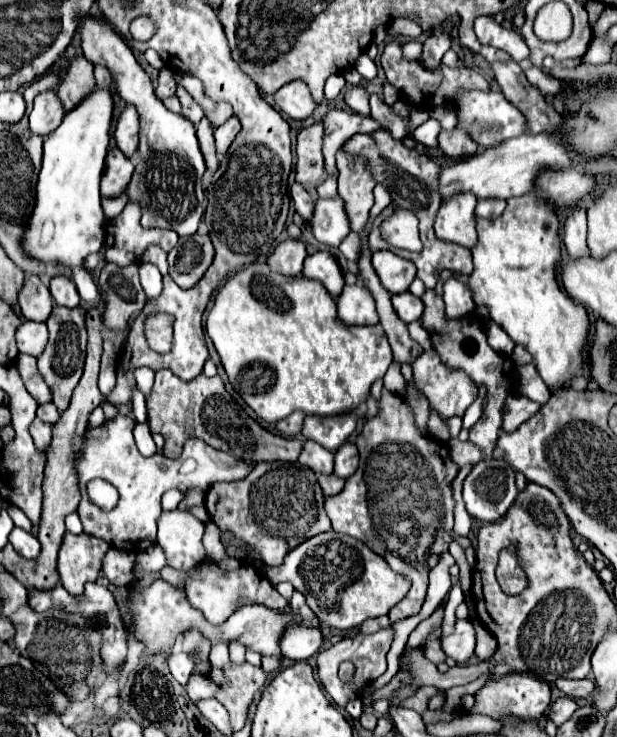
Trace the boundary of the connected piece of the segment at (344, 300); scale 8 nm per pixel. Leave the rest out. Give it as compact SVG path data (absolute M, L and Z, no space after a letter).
M356 283L346 285L338 297L338 315L346 325L376 325L378 313L372 293Z

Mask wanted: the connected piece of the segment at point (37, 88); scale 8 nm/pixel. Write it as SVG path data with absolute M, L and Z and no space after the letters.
M48 73L48 75L40 77L40 79L38 79L38 81L34 81L32 85L28 85L28 89L26 89L26 93L24 93L26 103L28 103L28 105L32 105L32 99L34 99L40 91L46 91L46 89L56 89L56 85L58 85L58 75Z

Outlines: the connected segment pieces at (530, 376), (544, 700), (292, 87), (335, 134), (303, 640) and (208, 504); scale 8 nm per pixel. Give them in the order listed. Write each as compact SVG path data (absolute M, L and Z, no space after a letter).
M524 365L518 369L520 375L520 391L530 397L532 401L546 405L550 399L550 389L546 387L546 383L542 381L542 377L538 377L538 371L534 365Z
M512 673L504 675L497 679L489 680L482 691L476 693L476 705L472 709L472 713L484 713L490 715L494 719L504 719L504 717L516 717L516 719L540 719L544 715L544 711L550 705L550 687L548 683L530 677L528 673Z
M302 81L284 85L278 93L274 93L274 103L280 107L282 113L286 113L290 119L296 121L304 121L306 117L310 117L316 107L308 87Z
M330 109L322 117L322 125L324 125L322 153L324 153L328 177L338 175L336 163L334 163L336 149L340 149L346 139L350 139L356 133L372 133L380 129L378 121L374 121L372 117L362 117L362 115L356 115L354 111L344 111L344 109Z
M288 625L282 639L280 651L290 661L306 661L316 655L316 649L322 645L324 637L318 629L306 629L300 625Z
M258 463L246 479L214 483L206 491L204 507L220 531L232 531L252 545L266 565L280 565L286 551L318 533L330 531L330 519L324 513L324 497L316 473L300 463Z

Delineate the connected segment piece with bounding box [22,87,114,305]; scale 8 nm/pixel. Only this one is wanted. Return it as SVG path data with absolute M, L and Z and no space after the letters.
M100 87L94 89L76 109L64 115L60 127L50 133L44 141L44 157L42 169L38 173L36 183L36 203L32 215L28 219L28 229L22 235L22 251L28 257L42 261L42 263L60 263L72 271L72 279L78 287L78 293L84 301L96 305L98 289L92 281L90 273L82 267L84 259L90 253L96 253L104 243L104 213L100 207L100 177L104 171L104 157L110 141L110 123L112 123L112 97L110 91L102 91Z

